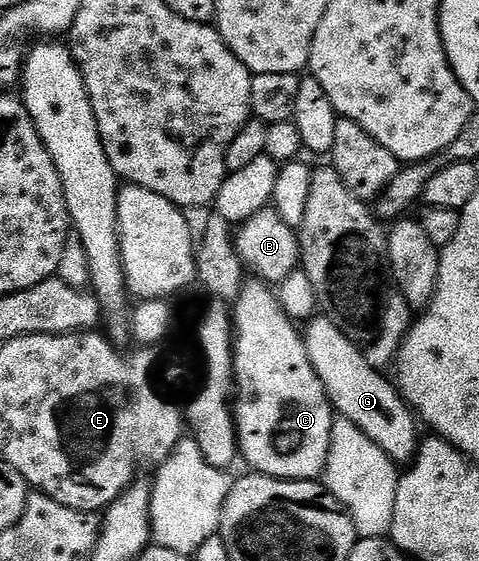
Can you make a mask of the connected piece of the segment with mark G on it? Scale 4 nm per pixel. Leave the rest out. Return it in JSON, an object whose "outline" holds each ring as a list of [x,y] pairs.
{"outline":[[[316,317],[306,327],[309,359],[313,361],[313,369],[317,369],[317,377],[321,377],[325,385],[332,408],[342,418],[353,421],[353,425],[357,425],[357,429],[361,429],[361,433],[369,437],[374,445],[380,446],[396,465],[414,463],[421,442],[420,424],[416,412],[407,406],[399,394],[398,386],[392,380],[390,383],[375,368],[378,366],[366,358],[364,348],[356,340],[350,339],[332,319]]]}

